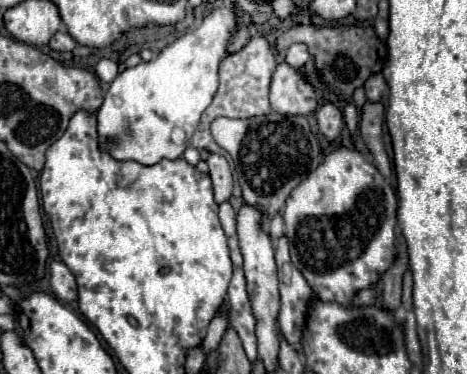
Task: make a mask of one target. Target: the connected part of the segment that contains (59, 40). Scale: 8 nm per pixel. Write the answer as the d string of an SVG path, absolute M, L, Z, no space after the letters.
M65 29L57 31L57 33L51 37L51 41L49 41L49 47L51 47L53 51L71 51L75 45L77 45L77 41L75 41Z

